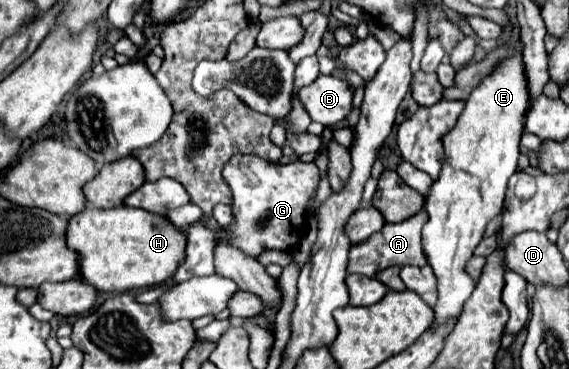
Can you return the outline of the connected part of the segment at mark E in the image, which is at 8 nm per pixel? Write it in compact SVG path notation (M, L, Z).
M509 37L505 47L511 49L513 55L503 57L493 71L481 79L479 87L475 87L465 101L457 125L445 135L443 169L439 179L431 185L425 203L429 221L423 227L423 249L437 275L439 289L439 299L433 307L433 323L445 323L451 317L461 315L465 301L475 289L475 281L467 275L465 263L473 257L473 249L483 239L487 223L501 213L507 181L517 169L529 95L521 37Z

